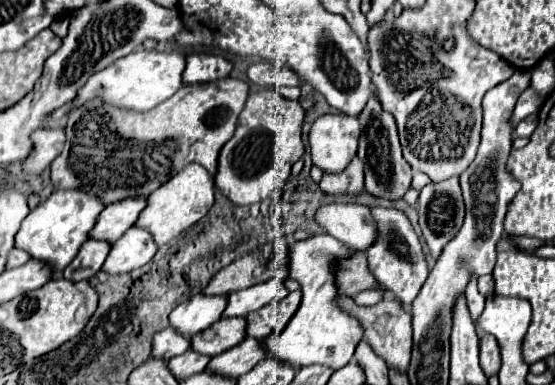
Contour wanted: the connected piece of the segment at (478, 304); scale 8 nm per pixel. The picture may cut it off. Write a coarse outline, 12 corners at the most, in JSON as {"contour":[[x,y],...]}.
{"contour":[[476,277],[466,289],[470,317],[476,325],[476,333],[484,331],[478,327],[478,317],[484,309],[484,297],[476,289]]}

